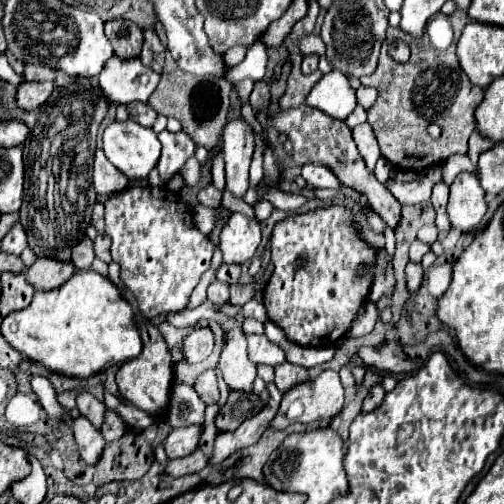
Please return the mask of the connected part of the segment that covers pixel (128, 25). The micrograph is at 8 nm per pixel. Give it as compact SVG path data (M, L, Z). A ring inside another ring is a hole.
M118 18L118 20L108 20L104 30L116 50L116 56L120 56L120 58L140 56L144 38L142 38L142 30L138 24Z

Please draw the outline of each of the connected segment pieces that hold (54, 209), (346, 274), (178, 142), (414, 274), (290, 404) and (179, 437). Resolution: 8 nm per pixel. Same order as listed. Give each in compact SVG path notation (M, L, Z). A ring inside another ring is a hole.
M68 82L62 88L54 88L50 98L32 112L20 110L16 102L8 102L6 118L8 120L22 120L28 126L28 138L24 142L24 170L26 170L26 184L24 184L24 204L20 208L20 222L28 234L28 246L38 254L48 254L50 258L70 260L70 248L80 238L84 238L84 230L90 224L92 206L96 202L96 190L92 186L92 162L96 152L96 134L98 126L102 124L108 112L110 100L104 96L100 86L94 84L78 84Z
M332 202L324 208L290 214L274 226L270 250L274 274L264 288L268 318L300 346L332 346L352 326L358 310L366 306L372 284L368 274L360 276L360 268L372 266L376 248L358 234L356 212Z
M162 130L158 138L162 142L162 156L158 162L158 170L162 178L168 178L176 174L176 170L180 170L190 156L194 156L194 142L184 132L172 134L168 130Z
M408 262L406 266L406 280L408 280L408 290L416 292L424 280L424 268L420 262Z
M324 370L316 376L316 382L314 380L300 382L284 394L282 406L270 426L272 428L288 428L292 422L308 424L314 420L332 420L336 414L340 414L342 406L344 406L344 386L340 382L340 376L334 370Z
M186 426L172 430L164 442L168 460L190 456L200 442L200 434L202 434L202 426Z

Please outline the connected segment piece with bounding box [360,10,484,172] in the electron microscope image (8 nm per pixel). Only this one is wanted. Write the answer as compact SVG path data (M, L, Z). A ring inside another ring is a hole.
M456 10L450 16L450 22L454 28L454 42L446 50L434 48L428 34L412 38L400 28L388 28L388 38L382 46L376 72L360 78L362 86L374 86L378 90L378 98L368 110L368 124L374 128L382 156L392 162L396 170L424 170L446 162L452 154L468 152L468 138L476 130L474 110L484 100L484 88L472 88L472 82L460 68L456 56L456 40L468 22L466 10ZM396 40L404 40L412 48L412 56L406 64L398 64L388 56L388 44ZM430 124L442 128L438 140L426 132Z

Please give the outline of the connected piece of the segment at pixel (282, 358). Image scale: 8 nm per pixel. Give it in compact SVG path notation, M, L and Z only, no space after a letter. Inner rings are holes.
M264 334L260 336L246 336L248 338L248 356L252 358L254 364L270 364L270 366L278 366L280 362L286 362L286 354L284 350L270 342Z

